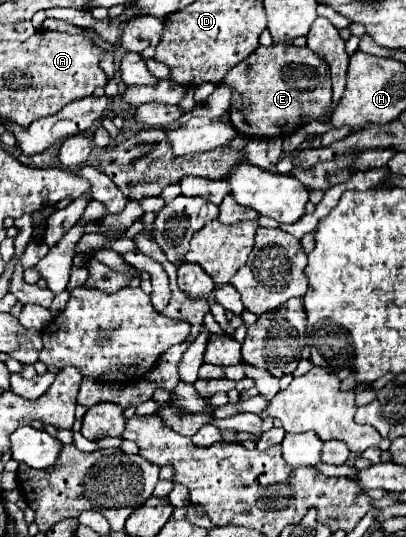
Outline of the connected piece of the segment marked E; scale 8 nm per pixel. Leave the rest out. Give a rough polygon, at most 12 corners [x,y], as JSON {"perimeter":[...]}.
{"perimeter":[[260,45],[220,85],[248,139],[330,127],[328,65]]}

